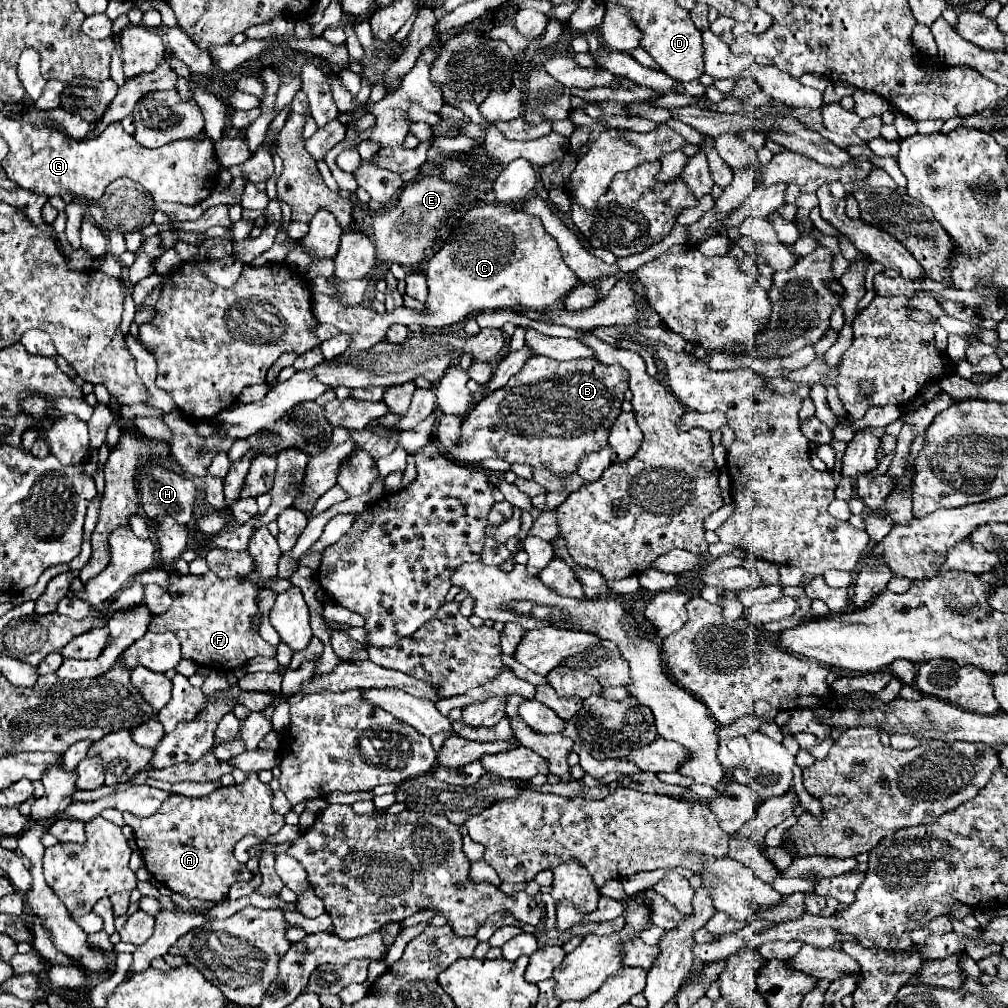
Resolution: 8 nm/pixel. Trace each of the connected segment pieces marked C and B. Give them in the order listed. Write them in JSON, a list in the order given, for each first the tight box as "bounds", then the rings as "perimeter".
[{"bounds":[313,205,579,365],"perimeter":[[[481,205],[469,209],[459,227],[451,233],[447,243],[427,263],[429,297],[425,309],[397,307],[393,311],[377,313],[369,307],[351,307],[341,301],[333,301],[327,295],[313,295],[315,317],[323,323],[335,325],[339,331],[351,337],[349,349],[331,365],[345,365],[349,357],[359,351],[367,351],[385,339],[391,325],[417,323],[421,327],[447,327],[475,315],[477,311],[493,309],[535,309],[545,311],[579,285],[575,273],[565,265],[561,249],[555,239],[545,233],[541,221],[533,215],[517,211],[513,205]]]},{"bounds":[449,355,629,475],"perimeter":[[[543,355],[529,357],[527,365],[509,379],[503,389],[489,393],[487,399],[479,401],[475,409],[487,409],[487,413],[503,413],[499,415],[477,415],[473,421],[473,439],[451,445],[449,455],[461,463],[479,463],[481,459],[505,459],[507,463],[527,463],[531,467],[547,467],[553,469],[555,475],[571,475],[577,471],[579,461],[599,451],[607,445],[607,433],[611,425],[621,413],[623,393],[629,389],[629,375],[619,365],[603,365],[595,359],[575,359],[559,363],[555,359],[547,359]]]}]

